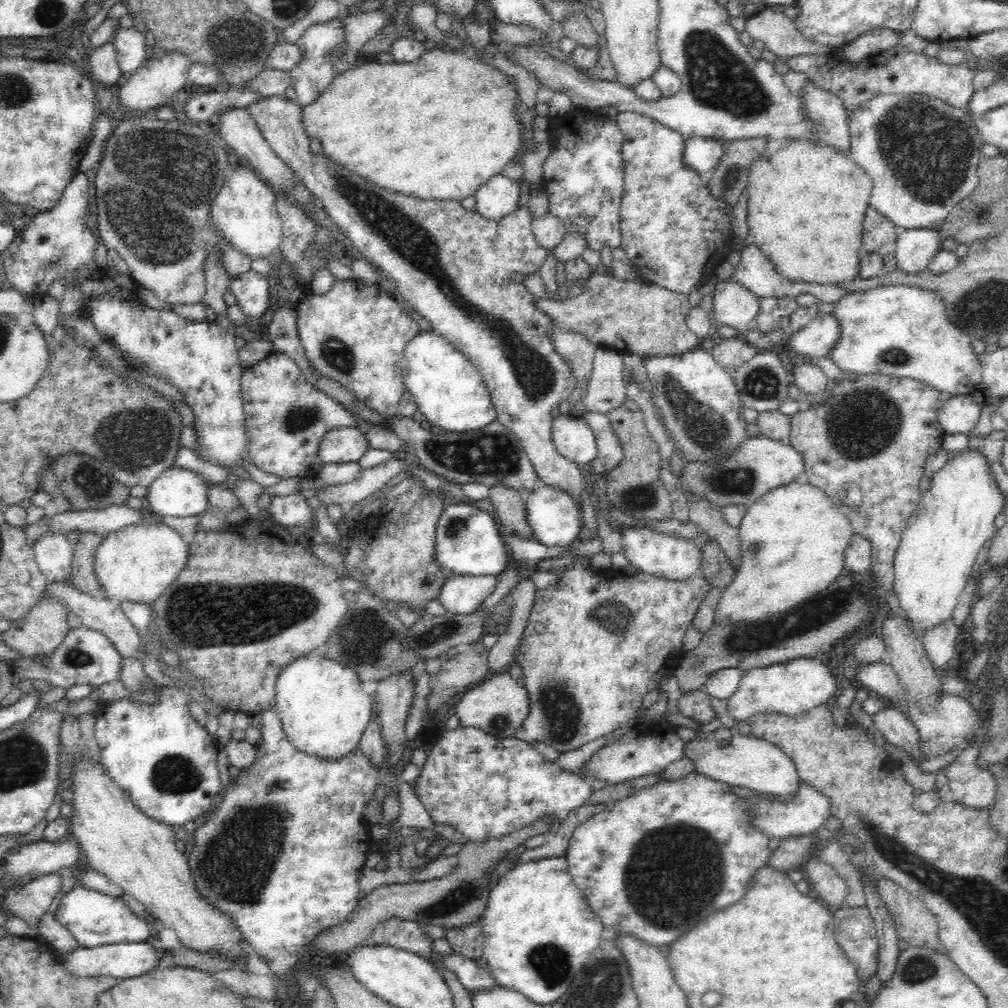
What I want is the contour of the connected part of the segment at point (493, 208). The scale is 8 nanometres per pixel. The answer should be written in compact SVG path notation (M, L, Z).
M501 172L479 186L473 196L474 210L484 218L497 221L520 208L520 185Z

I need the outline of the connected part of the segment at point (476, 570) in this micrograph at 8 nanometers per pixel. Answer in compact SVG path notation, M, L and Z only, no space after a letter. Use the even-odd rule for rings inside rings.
M470 501L450 504L444 507L442 514L438 516L438 522L436 522L434 561L440 565L442 572L448 576L496 576L510 564L510 551L505 544L503 532L501 531L502 529L498 529L498 526L496 526L495 516L478 509Z

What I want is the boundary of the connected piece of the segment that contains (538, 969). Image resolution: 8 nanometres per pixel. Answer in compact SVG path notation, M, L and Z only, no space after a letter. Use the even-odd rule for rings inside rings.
M565 856L518 863L499 879L498 884L490 889L489 900L479 922L483 932L483 958L499 986L514 989L534 1004L548 1007L568 990L570 982L601 943L604 924L590 908L584 893L574 885Z

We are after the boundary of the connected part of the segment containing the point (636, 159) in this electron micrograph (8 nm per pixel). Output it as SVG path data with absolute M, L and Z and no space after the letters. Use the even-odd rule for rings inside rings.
M618 112L615 121L624 135L624 192L619 208L621 247L638 268L640 279L678 292L686 299L693 290L710 279L714 266L726 259L728 250L733 250L735 241L730 213L726 211L726 203L722 203L722 199L710 195L708 185L700 181L700 175L690 167L684 167L682 152L685 137L678 131L634 112Z

